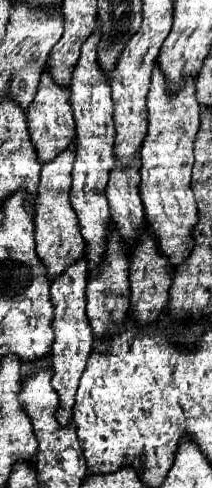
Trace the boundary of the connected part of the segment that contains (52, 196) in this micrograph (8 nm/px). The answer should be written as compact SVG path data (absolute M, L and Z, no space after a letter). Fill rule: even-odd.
M71 146L63 150L55 160L43 164L41 168L41 182L39 182L39 192L35 198L35 204L37 204L35 242L37 242L37 256L41 258L41 262L45 262L49 280L57 278L57 274L63 274L69 262L77 262L77 258L83 258L85 254L85 240L79 234L77 216L73 214L73 208L69 204L73 160L75 160L75 150Z

